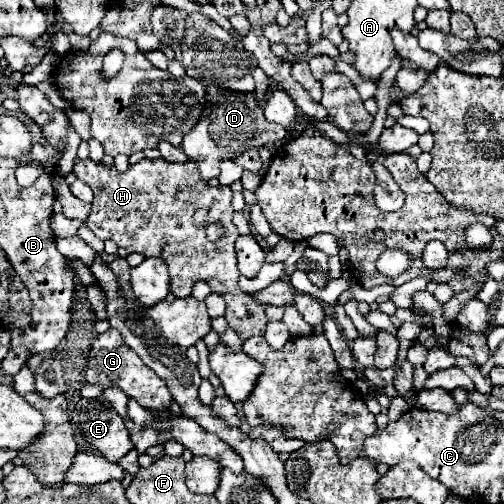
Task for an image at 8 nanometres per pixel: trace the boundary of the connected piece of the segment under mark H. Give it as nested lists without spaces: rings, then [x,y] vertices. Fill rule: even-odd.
[[[76,159],[74,175],[94,191],[86,225],[96,237],[112,239],[128,253],[138,251],[146,257],[164,257],[170,273],[170,291],[176,297],[190,295],[192,283],[198,279],[208,281],[210,289],[226,299],[224,317],[240,339],[246,341],[248,337],[264,335],[268,323],[264,305],[254,303],[246,295],[242,297],[242,303],[238,303],[240,291],[234,289],[238,281],[238,273],[234,271],[234,241],[238,239],[238,229],[232,223],[234,211],[230,199],[234,191],[230,187],[212,187],[202,181],[198,167],[192,161],[176,165],[164,159],[142,159],[140,163],[130,165],[126,173],[120,173],[92,159]],[[210,223],[220,223],[224,227],[224,235],[218,241],[206,237],[206,227]]]

